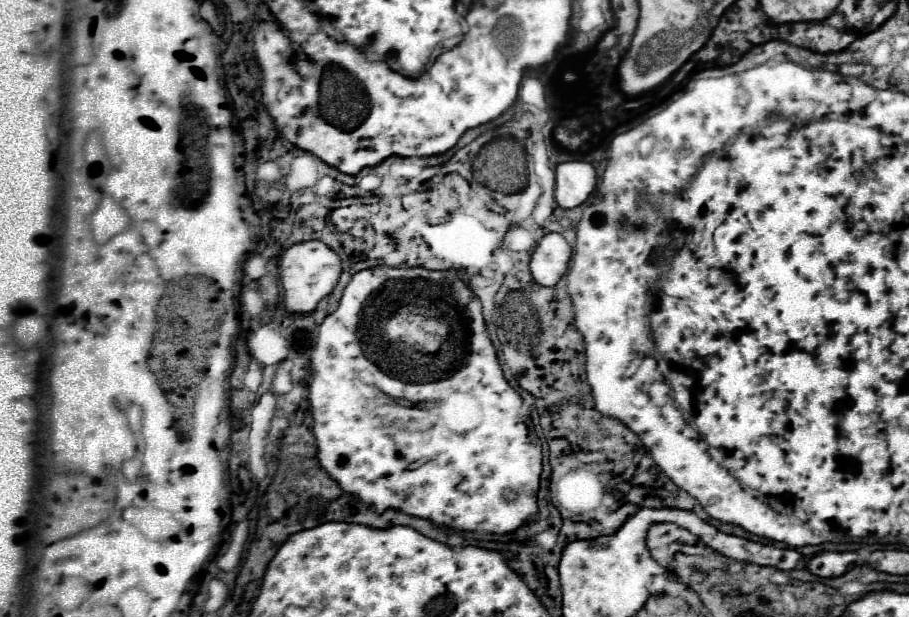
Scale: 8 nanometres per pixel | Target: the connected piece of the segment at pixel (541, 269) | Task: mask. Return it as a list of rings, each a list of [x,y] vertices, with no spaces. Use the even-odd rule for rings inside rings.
[[[561,234],[543,236],[531,254],[529,269],[541,286],[555,286],[567,272],[572,249]]]

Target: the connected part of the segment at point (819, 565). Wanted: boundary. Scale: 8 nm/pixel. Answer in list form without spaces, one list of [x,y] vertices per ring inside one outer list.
[[[825,552],[809,562],[809,572],[819,578],[839,578],[853,568],[853,564],[859,564],[857,554],[853,552]]]

